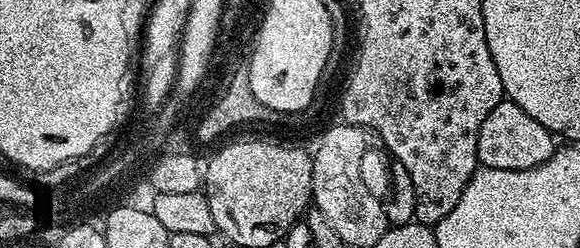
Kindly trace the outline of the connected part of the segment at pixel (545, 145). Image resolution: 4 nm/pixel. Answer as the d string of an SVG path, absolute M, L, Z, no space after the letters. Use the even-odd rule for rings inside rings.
M505 98L492 110L492 114L488 114L488 118L484 118L478 131L478 163L484 168L528 170L543 164L555 150L554 133L540 126L532 114L524 114L520 106Z

